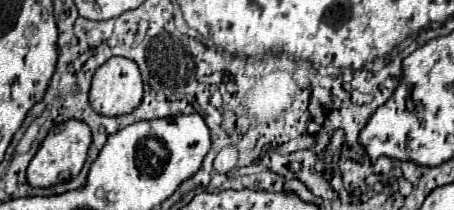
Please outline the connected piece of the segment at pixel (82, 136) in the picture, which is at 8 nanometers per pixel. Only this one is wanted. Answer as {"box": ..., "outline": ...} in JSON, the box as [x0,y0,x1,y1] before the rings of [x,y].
{"box":[26,120,92,188],"outline":[[[68,120],[68,122],[62,122],[60,126],[52,126],[52,130],[42,140],[36,156],[28,164],[28,170],[26,170],[28,184],[48,188],[52,184],[66,180],[66,178],[74,178],[86,160],[90,142],[92,142],[90,128],[80,120]]]}

